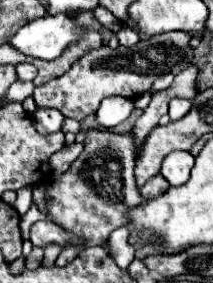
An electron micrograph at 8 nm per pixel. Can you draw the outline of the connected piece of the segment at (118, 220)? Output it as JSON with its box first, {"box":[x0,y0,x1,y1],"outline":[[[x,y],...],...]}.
{"box":[45,128,143,266],"outline":[[[95,128],[87,132],[81,156],[69,166],[67,172],[49,182],[45,192],[49,218],[57,226],[65,228],[65,232],[81,240],[81,248],[73,248],[73,244],[69,244],[69,248],[65,248],[59,254],[57,258],[59,266],[69,264],[85,248],[103,244],[115,228],[125,226],[129,222],[125,212],[143,202],[133,176],[135,154],[137,154],[137,144],[133,132],[115,134],[111,130]]]}

